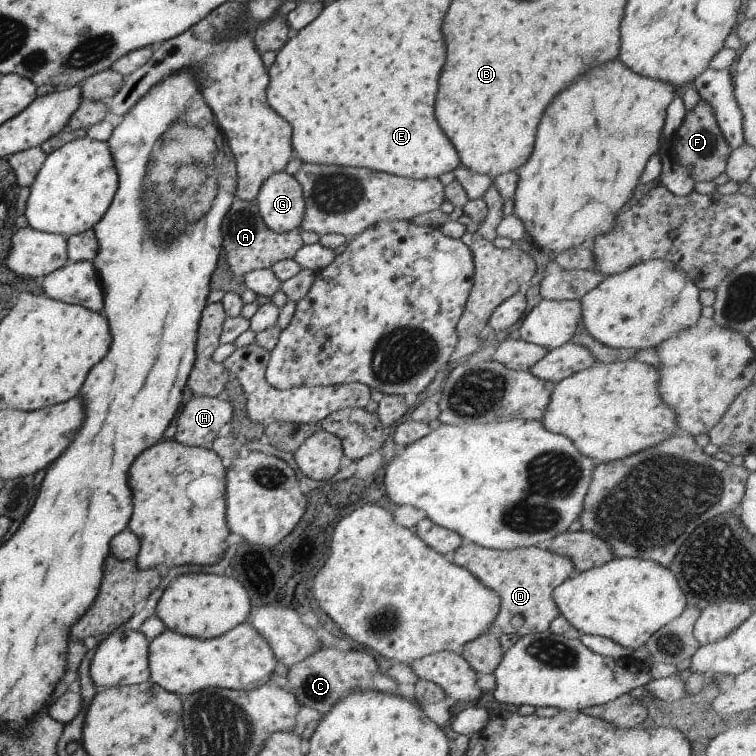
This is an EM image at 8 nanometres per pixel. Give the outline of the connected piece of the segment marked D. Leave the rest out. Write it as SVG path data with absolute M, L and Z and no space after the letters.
M461 542L449 558L500 596L500 611L490 627L496 634L517 633L523 636L547 631L551 621L560 614L552 592L556 586L575 574L572 560L568 556L548 551L545 546L500 551Z

